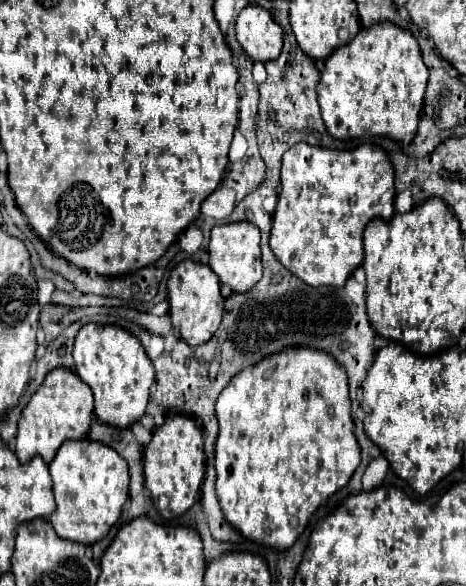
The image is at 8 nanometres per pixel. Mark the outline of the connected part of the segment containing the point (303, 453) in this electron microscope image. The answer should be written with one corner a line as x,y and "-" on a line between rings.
312,348
282,350
234,376
218,396
216,416
220,422
216,440
216,494
226,522
256,544
276,552
290,550
314,510
336,490
344,488
360,464
346,372
326,352

